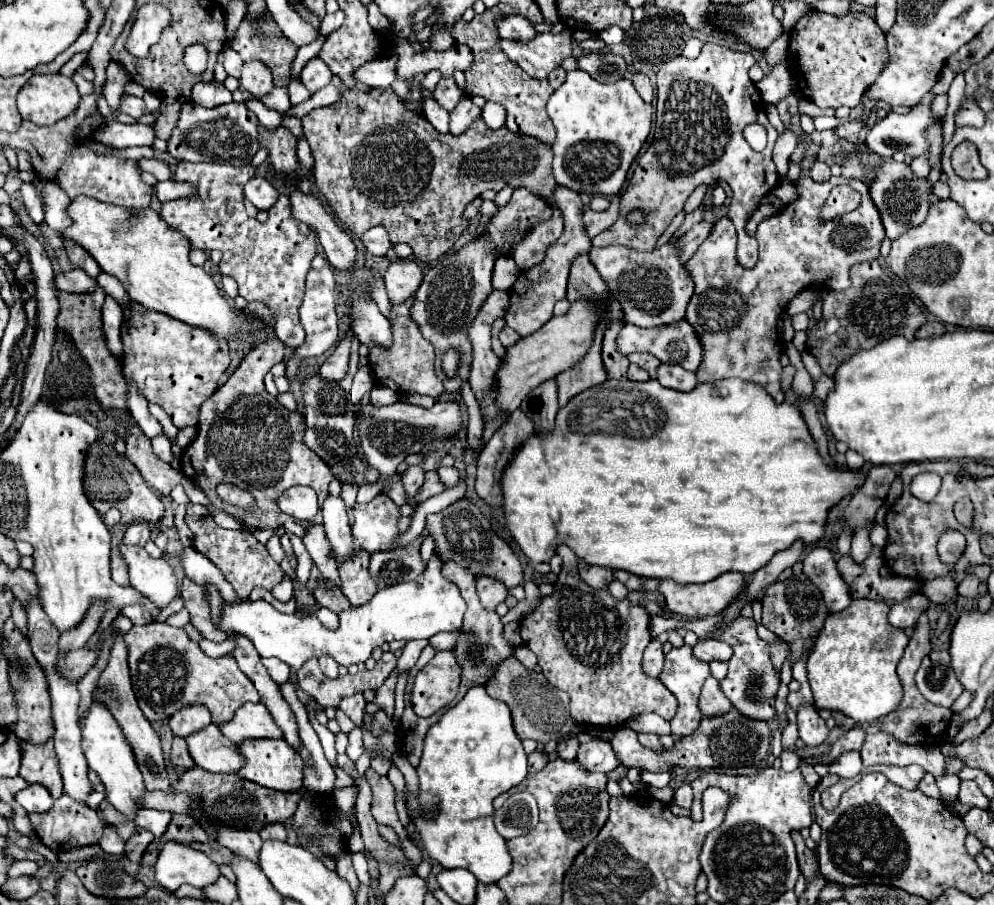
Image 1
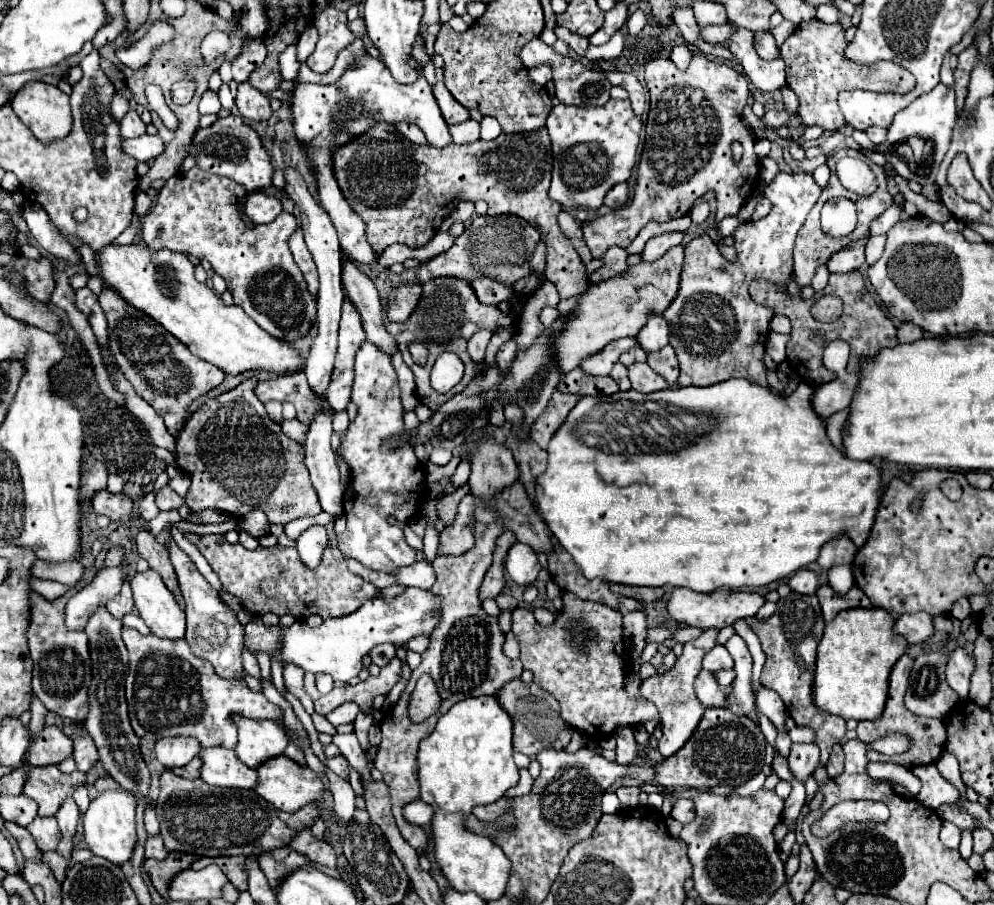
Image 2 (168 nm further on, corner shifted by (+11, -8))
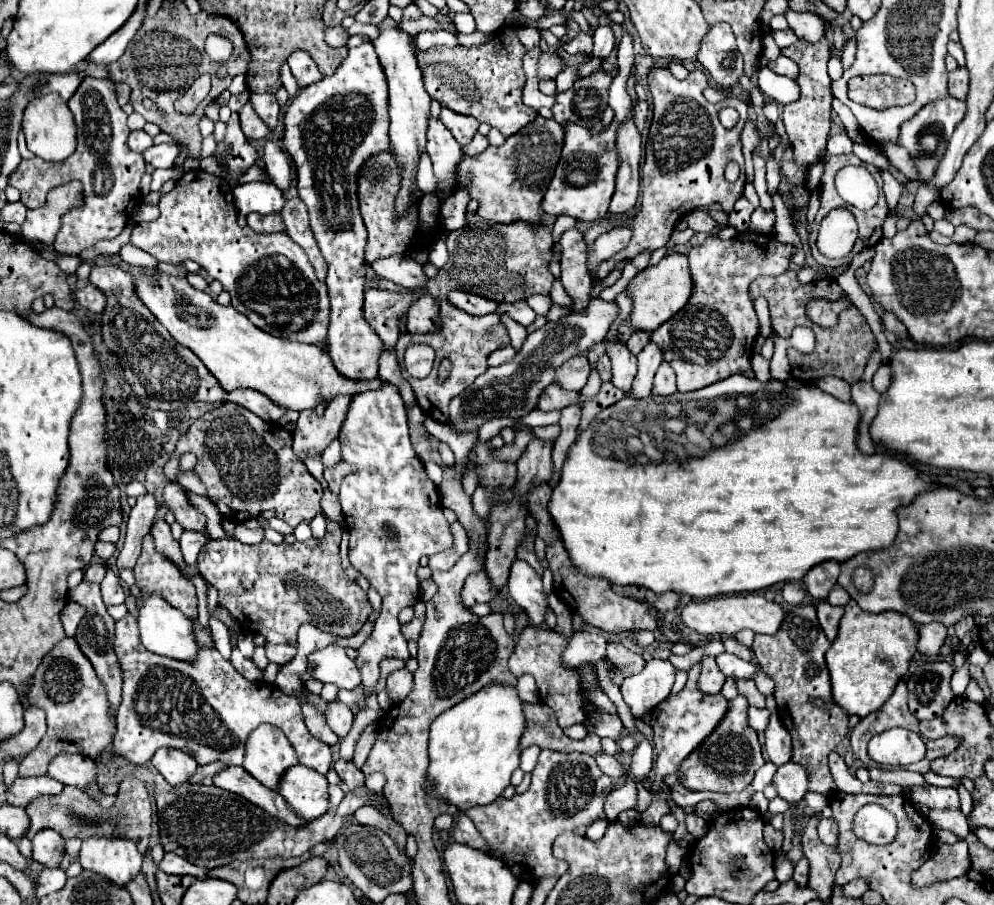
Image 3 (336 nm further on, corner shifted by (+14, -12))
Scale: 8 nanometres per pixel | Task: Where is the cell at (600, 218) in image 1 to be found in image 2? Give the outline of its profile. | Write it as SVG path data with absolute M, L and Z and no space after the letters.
M621 182L621 184L613 186L613 188L607 192L607 196L605 196L605 206L609 206L611 210L615 210L615 208L625 206L627 200L629 200L629 184L627 184L627 182Z

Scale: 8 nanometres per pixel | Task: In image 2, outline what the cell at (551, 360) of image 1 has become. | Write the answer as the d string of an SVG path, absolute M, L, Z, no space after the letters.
M677 246L655 262L639 262L639 264L631 266L625 274L619 274L619 278L611 278L611 280L591 286L579 298L577 308L569 314L565 330L555 338L555 354L557 354L555 358L561 368L561 374L575 370L585 358L589 358L591 354L597 354L611 340L617 340L623 336L637 336L637 330L641 330L641 326L645 326L649 314L661 314L669 306L669 302L673 302L673 296L677 296L681 268L683 268L683 246Z

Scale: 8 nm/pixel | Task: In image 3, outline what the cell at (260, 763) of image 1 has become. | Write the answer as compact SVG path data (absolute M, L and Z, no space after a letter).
M302 764L290 766L282 774L278 782L278 794L286 800L290 810L306 822L322 816L330 808L326 776Z

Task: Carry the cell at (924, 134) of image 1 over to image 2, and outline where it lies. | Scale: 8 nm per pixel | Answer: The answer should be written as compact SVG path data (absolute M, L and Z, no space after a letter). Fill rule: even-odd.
M941 82L941 84L935 86L931 92L921 94L921 98L913 100L905 110L901 110L901 112L895 116L895 120L893 120L893 124L889 126L889 132L887 132L887 142L881 144L881 146L877 146L877 152L885 154L885 158L895 166L895 170L899 172L899 176L903 176L903 178L907 178L907 180L913 178L913 180L917 180L921 186L925 186L925 184L935 184L937 168L939 168L941 160L945 158L945 154L947 154L947 150L949 150L949 142L951 142L951 136L953 136L953 126L955 126L955 122L957 122L955 92L953 92L951 86L945 86L945 84ZM909 136L921 136L921 138L933 142L933 168L931 168L931 172L929 172L927 176L923 176L923 178L917 176L917 174L913 174L913 172L909 170L909 166L907 166L907 160L897 154L897 146L903 144Z

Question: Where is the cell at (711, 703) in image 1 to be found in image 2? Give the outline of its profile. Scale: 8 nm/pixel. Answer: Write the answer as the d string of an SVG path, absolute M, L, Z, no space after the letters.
M709 670L699 672L699 676L695 680L695 694L703 706L709 706L709 708L711 706L717 706L717 708L727 706L727 694L719 688L715 674Z

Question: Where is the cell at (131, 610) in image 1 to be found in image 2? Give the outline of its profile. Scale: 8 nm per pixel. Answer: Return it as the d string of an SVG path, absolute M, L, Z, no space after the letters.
M125 580L123 582L123 588L121 588L121 592L115 596L115 598L111 598L107 604L107 610L115 616L115 618L123 618L127 612L131 612L133 610L133 598L131 598L131 586L129 586L129 582Z

